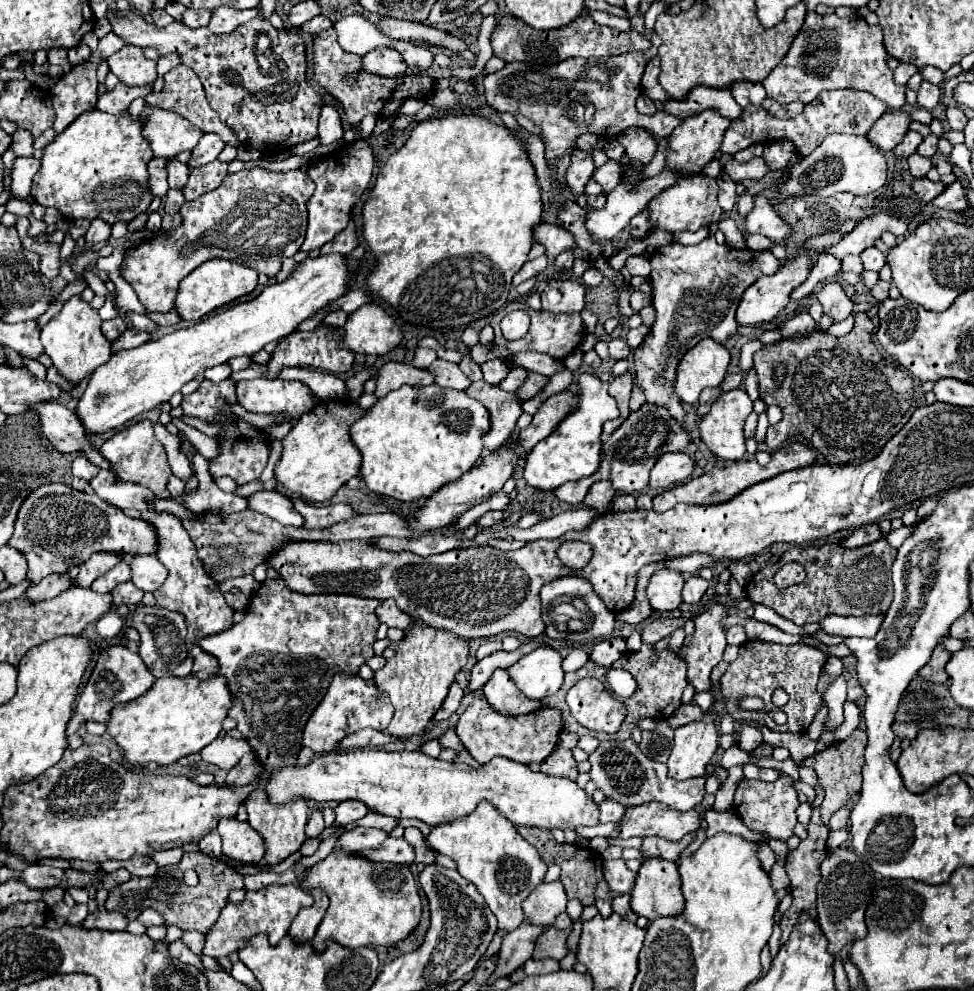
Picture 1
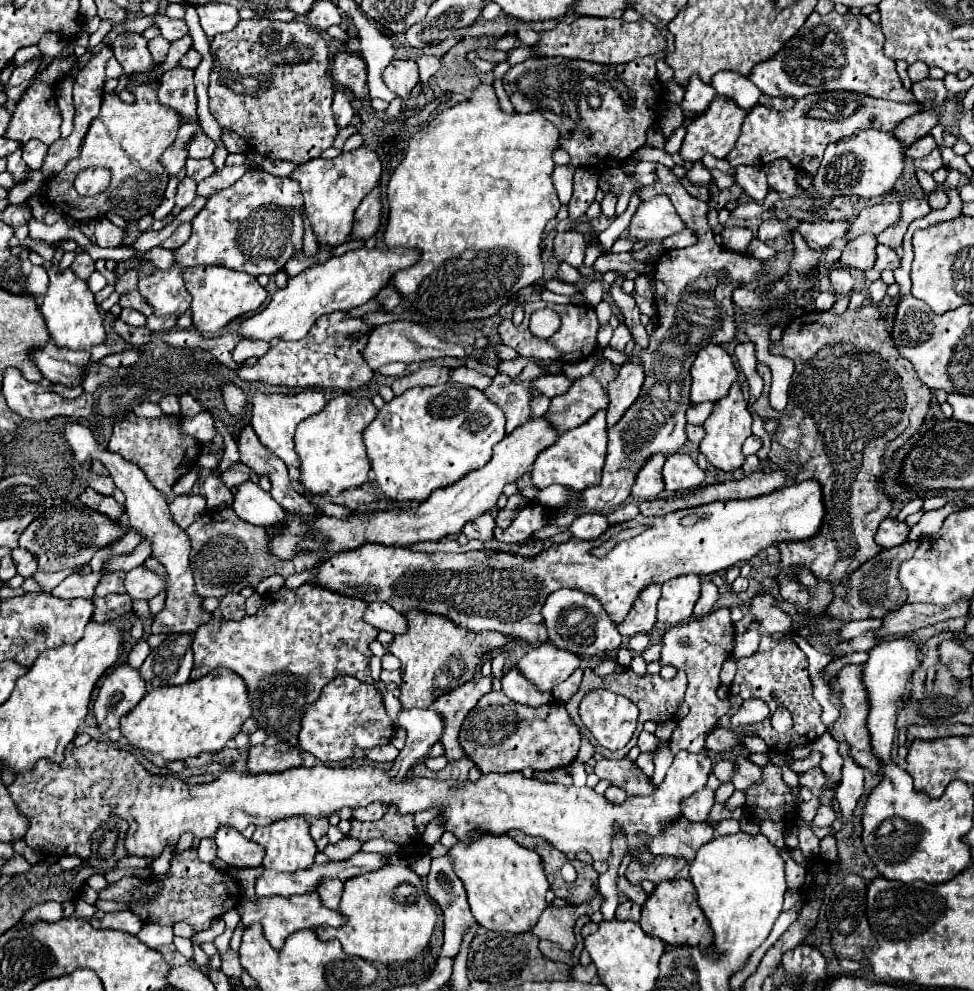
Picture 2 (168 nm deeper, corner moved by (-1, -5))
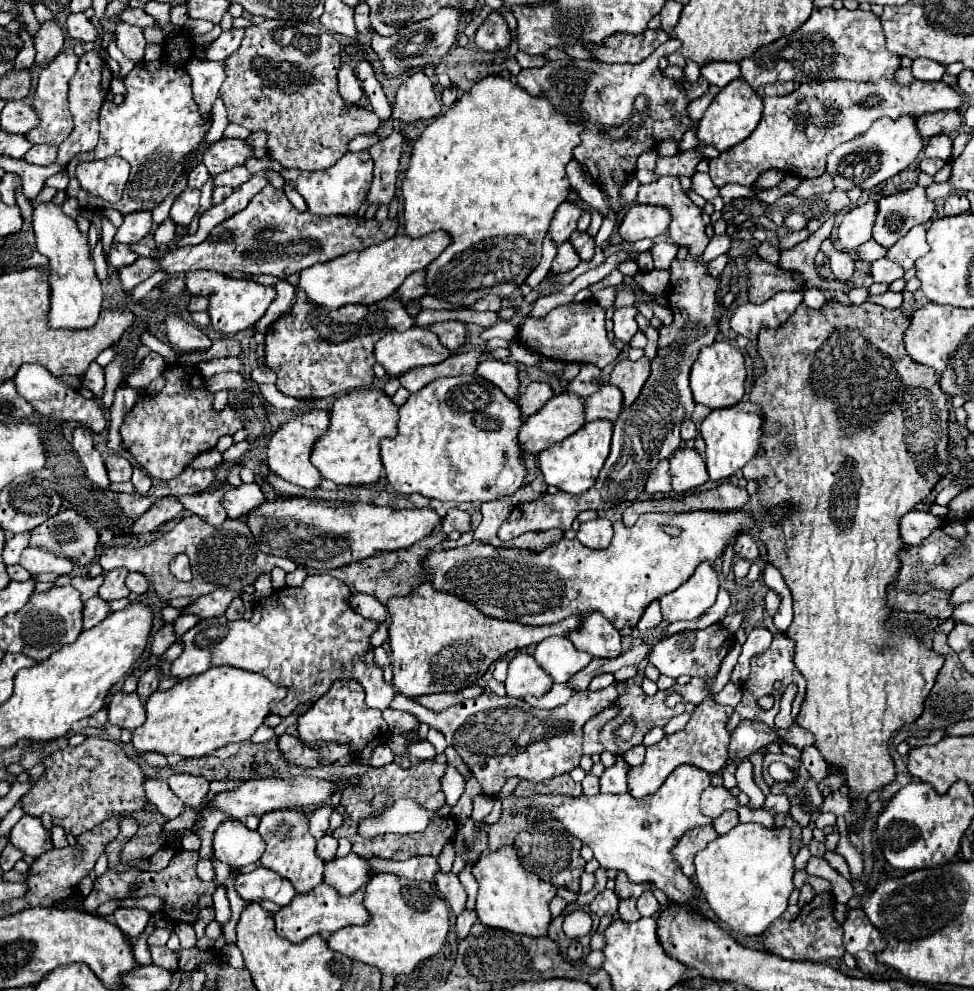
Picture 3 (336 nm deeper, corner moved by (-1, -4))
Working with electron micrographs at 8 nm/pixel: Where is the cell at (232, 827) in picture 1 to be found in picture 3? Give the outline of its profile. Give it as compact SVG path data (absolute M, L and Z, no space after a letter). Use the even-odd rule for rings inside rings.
M226 820L214 832L214 856L232 868L258 862L262 852L262 836L248 830L240 820Z

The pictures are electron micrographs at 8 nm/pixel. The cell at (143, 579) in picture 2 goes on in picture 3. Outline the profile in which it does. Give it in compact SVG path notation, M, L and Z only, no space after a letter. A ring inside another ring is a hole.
M130 572L128 578L126 578L126 586L130 588L130 592L136 592L136 594L140 594L140 596L146 594L148 588L150 588L146 576L140 574L140 572Z

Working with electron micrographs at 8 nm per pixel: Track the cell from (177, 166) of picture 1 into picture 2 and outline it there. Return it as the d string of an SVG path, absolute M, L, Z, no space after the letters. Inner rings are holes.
M184 177L184 181L178 185L178 191L176 191L176 207L178 209L184 209L188 207L196 197L196 181Z

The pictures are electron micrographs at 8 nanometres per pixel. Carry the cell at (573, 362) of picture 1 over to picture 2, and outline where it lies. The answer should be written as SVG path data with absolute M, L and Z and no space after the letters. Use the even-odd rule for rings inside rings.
M586 375L582 379L576 379L568 393L554 397L546 415L548 421L558 429L558 433L564 433L568 429L580 427L596 411L606 407L608 407L606 391L592 375Z

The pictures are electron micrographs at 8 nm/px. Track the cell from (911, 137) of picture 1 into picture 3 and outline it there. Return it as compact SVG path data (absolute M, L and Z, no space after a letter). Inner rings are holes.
M946 134L932 136L932 138L926 142L926 146L924 146L924 156L950 160L950 158L952 158L952 140L950 140Z

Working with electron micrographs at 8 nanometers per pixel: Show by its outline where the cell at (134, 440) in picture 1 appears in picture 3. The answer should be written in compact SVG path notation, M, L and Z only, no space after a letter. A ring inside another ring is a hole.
M172 364L164 372L166 386L156 396L140 396L134 408L124 416L124 424L120 426L122 436L122 450L126 450L152 478L156 480L172 480L184 472L184 468L202 452L216 446L218 438L224 434L234 434L244 426L244 416L236 416L236 410L226 406L220 414L212 412L212 394L204 390L204 378L198 368L194 366L180 366Z

